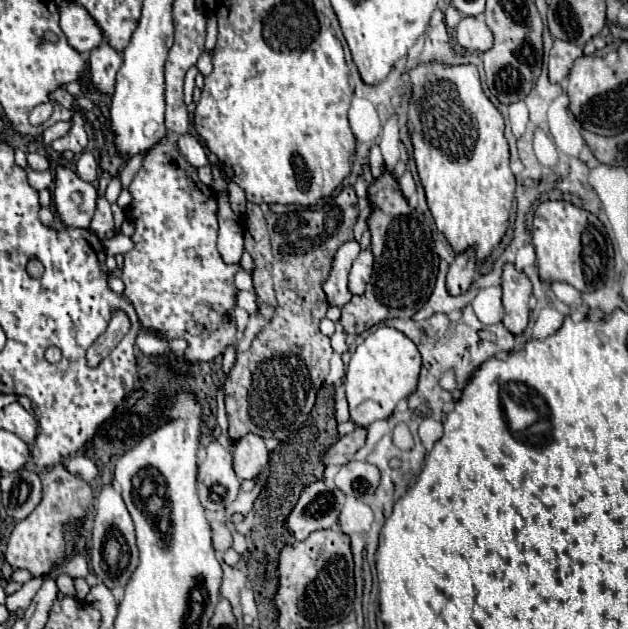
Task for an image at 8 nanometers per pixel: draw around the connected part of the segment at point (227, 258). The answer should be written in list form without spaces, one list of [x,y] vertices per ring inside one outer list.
[[[218,194],[218,252],[226,264],[238,264],[244,252],[244,236],[240,218],[232,212],[228,204],[228,194]]]

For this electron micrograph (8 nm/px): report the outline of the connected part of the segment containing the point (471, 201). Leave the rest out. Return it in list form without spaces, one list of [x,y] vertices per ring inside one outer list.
[[[472,64],[418,66],[410,72],[410,82],[412,82],[412,96],[408,108],[408,126],[414,144],[414,160],[426,192],[428,208],[434,216],[436,228],[446,236],[452,250],[458,254],[466,252],[468,248],[474,248],[476,264],[480,266],[486,262],[486,258],[500,244],[502,236],[508,230],[508,218],[516,188],[514,174],[510,172],[510,154],[508,154],[508,142],[504,138],[502,114],[484,96],[478,70]]]

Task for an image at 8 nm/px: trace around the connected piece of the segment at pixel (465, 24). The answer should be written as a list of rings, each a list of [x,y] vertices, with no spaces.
[[[464,18],[456,28],[456,40],[466,52],[486,52],[494,44],[482,18]]]

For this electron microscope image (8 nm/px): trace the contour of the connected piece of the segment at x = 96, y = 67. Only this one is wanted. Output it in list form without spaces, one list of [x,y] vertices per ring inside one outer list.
[[[102,42],[98,48],[92,50],[88,64],[90,64],[90,76],[94,86],[104,94],[112,94],[114,80],[122,64],[120,52],[114,50],[108,42]]]

